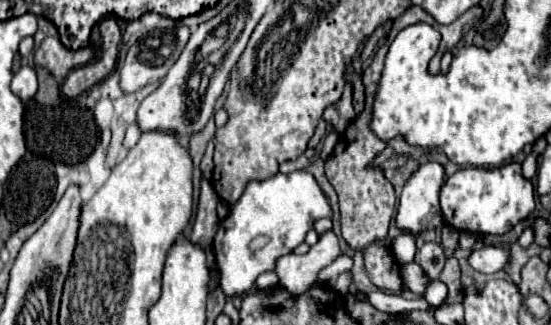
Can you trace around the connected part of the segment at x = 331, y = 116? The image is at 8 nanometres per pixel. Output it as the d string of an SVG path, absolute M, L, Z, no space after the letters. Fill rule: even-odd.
M345 84L345 90L343 90L343 96L337 104L329 106L323 114L323 118L335 128L337 134L341 134L345 130L345 124L349 124L349 120L353 120L355 116L355 110L353 110L353 104L351 104L351 84Z

